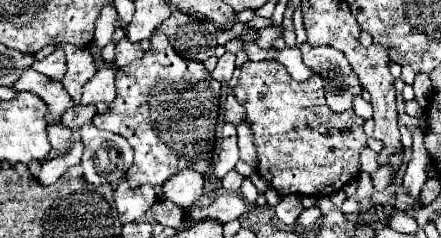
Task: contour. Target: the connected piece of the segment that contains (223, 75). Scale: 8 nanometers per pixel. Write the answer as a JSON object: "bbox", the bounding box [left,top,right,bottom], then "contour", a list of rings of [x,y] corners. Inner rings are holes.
{"bbox":[212,53,236,83],"contour":[[[224,53],[224,55],[218,59],[218,65],[216,65],[216,69],[212,71],[212,77],[214,77],[216,81],[220,81],[220,83],[230,81],[232,71],[234,71],[234,59],[236,59],[234,53]]]}

